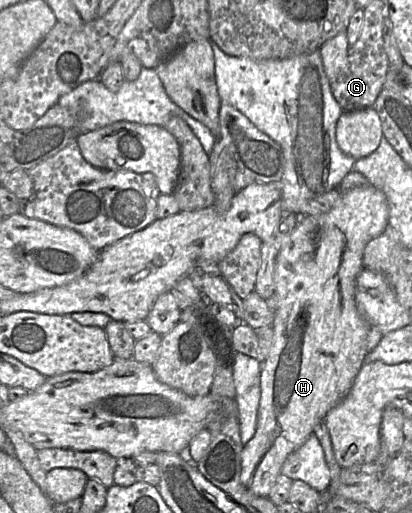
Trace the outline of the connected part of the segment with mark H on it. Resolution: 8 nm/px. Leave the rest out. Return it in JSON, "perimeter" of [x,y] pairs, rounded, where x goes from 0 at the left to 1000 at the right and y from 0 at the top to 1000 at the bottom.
{"perimeter":[[[908,361],[828,374],[811,404],[777,419],[733,421],[672,499],[665,550],[677,595],[660,632],[663,673],[631,725],[633,772],[617,850],[585,881],[585,942],[612,961],[650,969],[697,891],[762,844],[767,827],[845,768],[893,690],[891,655],[900,635],[867,600],[864,546],[886,524],[883,485],[944,439],[934,378]]]}

